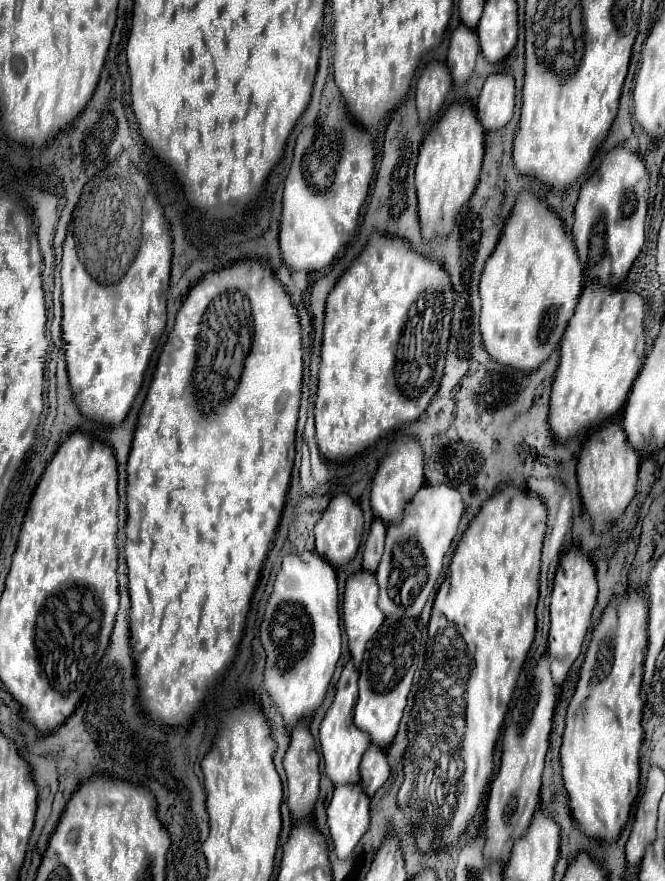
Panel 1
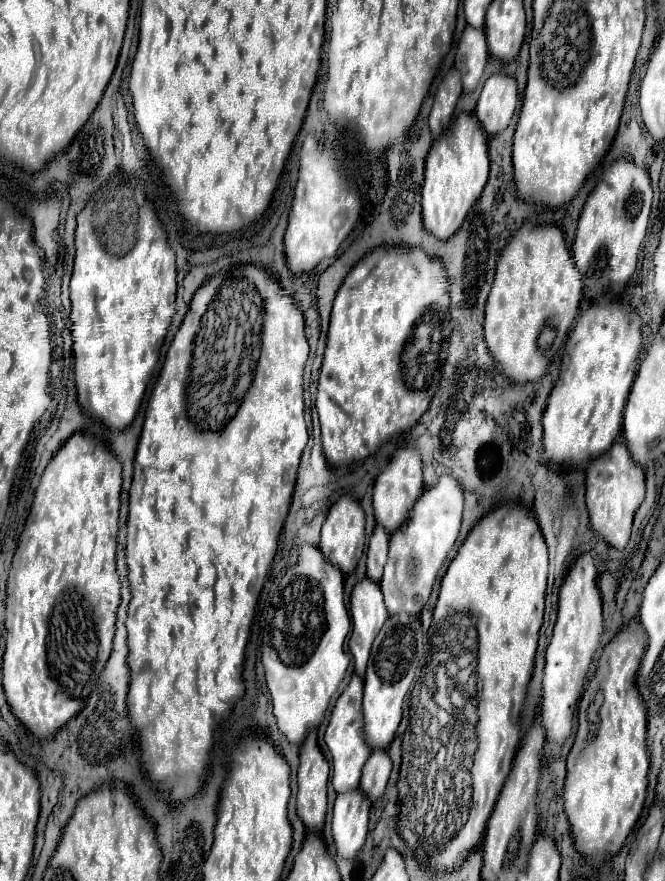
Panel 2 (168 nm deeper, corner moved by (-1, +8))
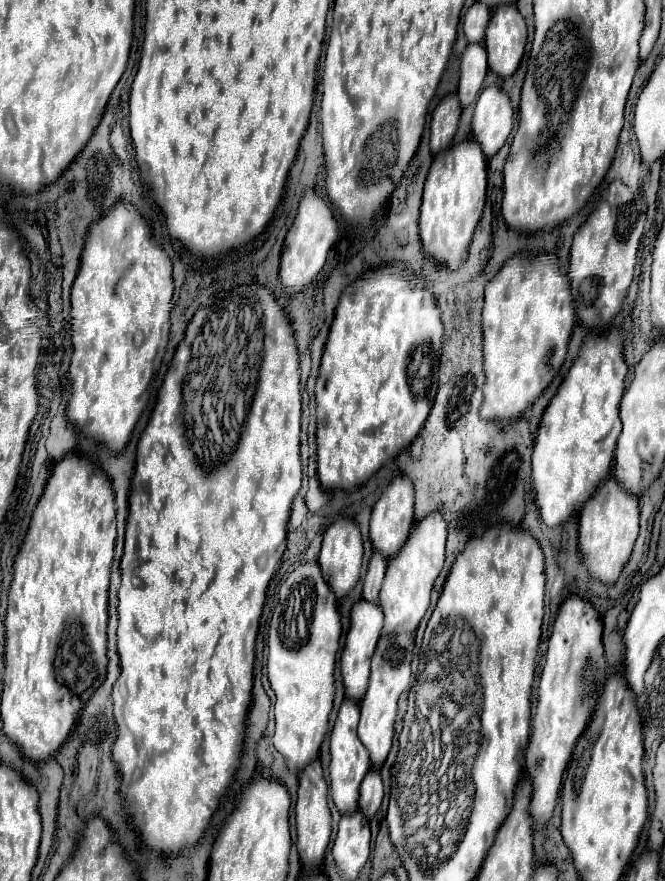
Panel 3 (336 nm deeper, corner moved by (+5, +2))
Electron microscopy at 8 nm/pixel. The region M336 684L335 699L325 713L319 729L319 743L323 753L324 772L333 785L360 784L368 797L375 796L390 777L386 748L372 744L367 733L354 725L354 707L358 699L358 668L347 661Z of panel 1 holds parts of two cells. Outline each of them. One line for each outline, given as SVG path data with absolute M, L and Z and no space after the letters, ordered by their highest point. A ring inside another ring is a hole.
M353 660L347 661L336 684L335 699L325 713L319 729L319 743L323 753L324 772L333 785L360 784L360 764L367 749L372 745L367 733L354 725L354 707L358 699L358 668Z
M370 745L360 764L360 785L368 797L375 796L390 777L390 765L386 748Z

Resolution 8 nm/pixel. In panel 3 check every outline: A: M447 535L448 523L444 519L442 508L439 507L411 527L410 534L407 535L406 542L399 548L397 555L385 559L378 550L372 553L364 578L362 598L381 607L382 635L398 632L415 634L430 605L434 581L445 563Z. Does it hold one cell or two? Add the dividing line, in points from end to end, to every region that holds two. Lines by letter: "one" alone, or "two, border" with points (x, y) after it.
A: two, border (387, 559), (382, 581), (377, 602)

